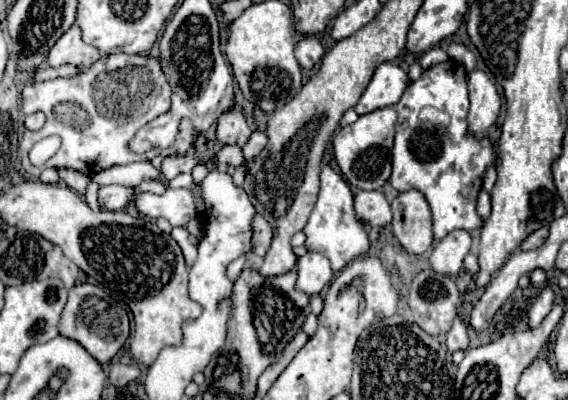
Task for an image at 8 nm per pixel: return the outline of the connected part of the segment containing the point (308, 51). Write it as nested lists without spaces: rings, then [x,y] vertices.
[[[304,36],[304,38],[300,38],[300,42],[296,44],[296,50],[294,50],[294,54],[296,54],[296,60],[300,62],[300,66],[302,68],[316,68],[318,64],[320,64],[320,60],[322,60],[322,56],[324,56],[324,48],[322,48],[322,44],[318,42],[318,38],[314,38],[314,36]]]

